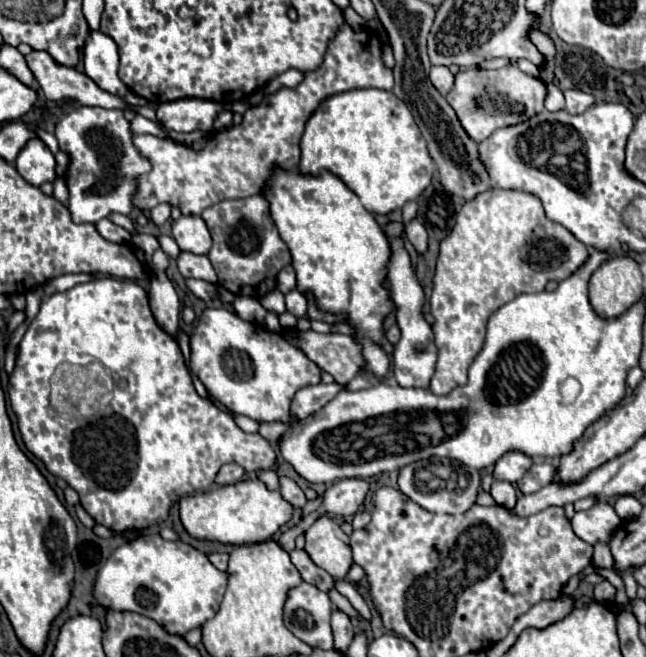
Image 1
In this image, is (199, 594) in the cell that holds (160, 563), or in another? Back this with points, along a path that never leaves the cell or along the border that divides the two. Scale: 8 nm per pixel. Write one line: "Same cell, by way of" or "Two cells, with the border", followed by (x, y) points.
Same cell, by way of (176, 585)

